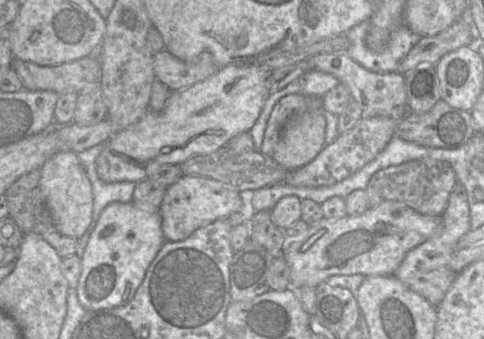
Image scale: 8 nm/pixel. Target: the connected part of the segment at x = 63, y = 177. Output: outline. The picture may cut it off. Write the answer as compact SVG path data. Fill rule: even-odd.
M61 150L40 168L40 185L56 229L63 235L80 238L92 221L93 193L86 171L71 150Z

